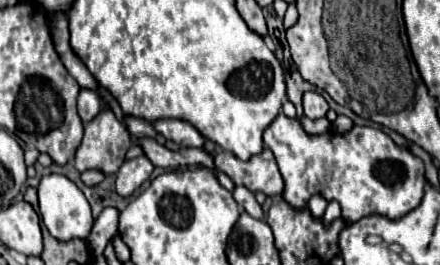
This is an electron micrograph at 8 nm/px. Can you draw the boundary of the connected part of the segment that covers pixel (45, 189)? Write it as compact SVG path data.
M53 173L53 175L47 175L41 179L41 183L39 183L39 213L41 213L41 219L43 219L45 227L49 229L49 233L61 241L69 241L75 237L87 239L87 235L93 227L91 207L89 207L85 195L65 175Z

